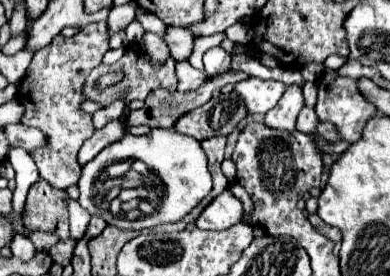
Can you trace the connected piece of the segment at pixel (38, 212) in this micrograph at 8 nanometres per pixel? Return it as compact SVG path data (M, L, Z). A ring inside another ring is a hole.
M38 179L30 191L28 191L28 219L26 229L28 233L44 231L56 235L60 241L70 239L68 229L68 211L64 207L64 191L52 187L50 183L44 183L44 179Z

